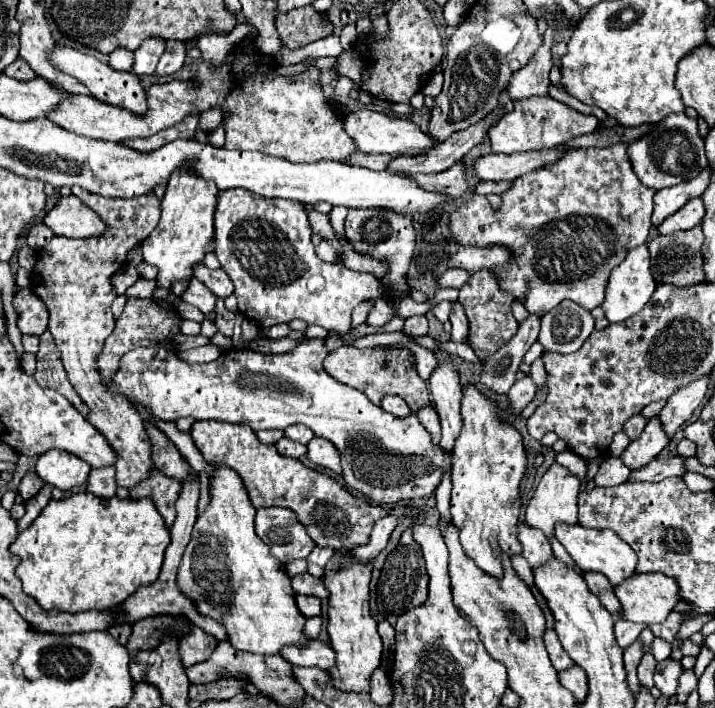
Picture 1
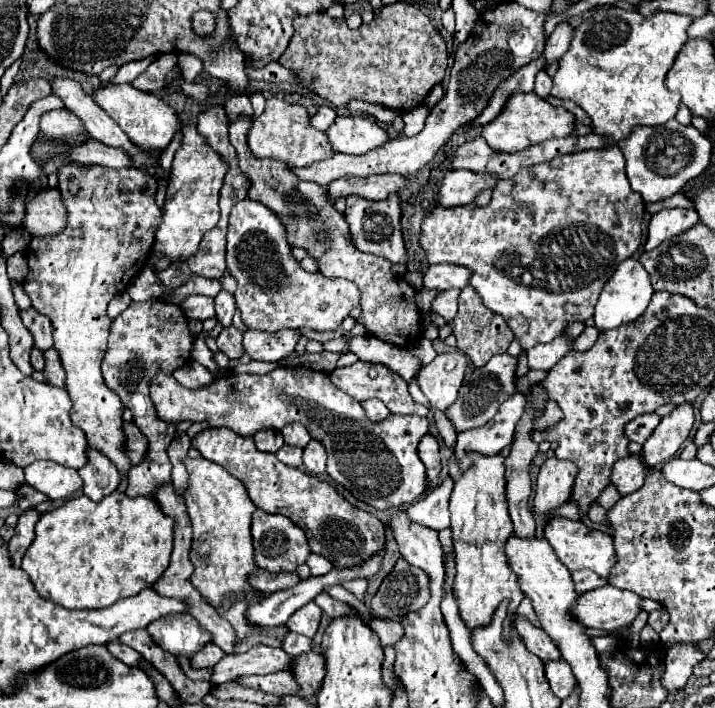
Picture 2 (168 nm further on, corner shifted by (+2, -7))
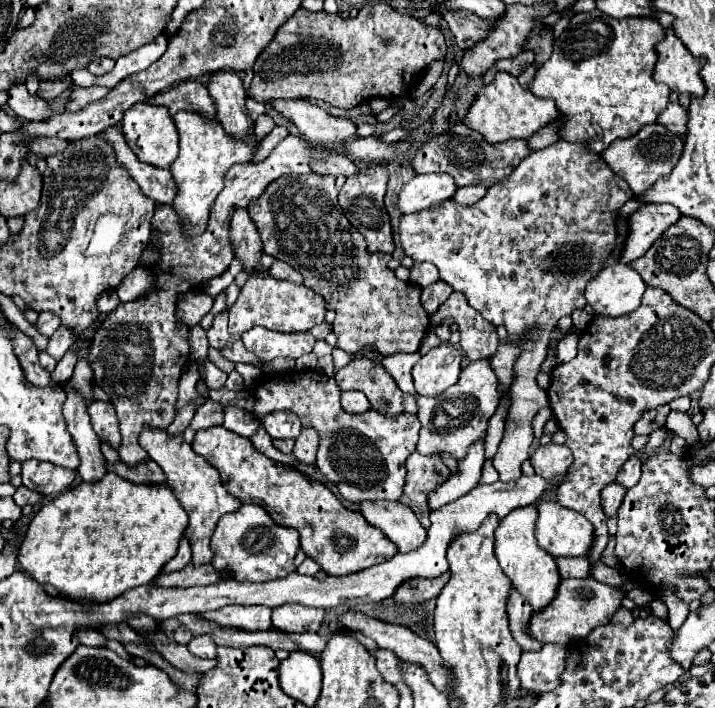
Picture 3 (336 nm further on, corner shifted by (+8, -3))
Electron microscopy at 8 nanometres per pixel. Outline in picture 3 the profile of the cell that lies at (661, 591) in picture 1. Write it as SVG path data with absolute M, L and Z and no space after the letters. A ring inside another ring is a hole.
M592 576L588 578L566 578L560 582L556 598L542 610L532 612L528 620L528 634L546 644L546 642L556 642L556 644L570 644L576 640L582 640L588 636L596 626L608 624L616 612L616 608L622 604L624 594L618 588L612 588L604 582L594 580Z

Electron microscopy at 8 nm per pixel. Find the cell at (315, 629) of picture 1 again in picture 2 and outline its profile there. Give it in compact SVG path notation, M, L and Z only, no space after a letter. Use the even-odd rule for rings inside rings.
M288 634L282 642L282 650L290 652L292 656L300 656L304 652L310 652L312 648L312 640L306 636L298 636L298 634Z

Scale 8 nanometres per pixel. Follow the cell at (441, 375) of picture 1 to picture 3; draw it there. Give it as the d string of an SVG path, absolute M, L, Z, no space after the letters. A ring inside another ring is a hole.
M446 344L432 348L416 362L412 370L416 392L422 396L438 396L448 386L456 384L462 370L460 362L462 362L460 348Z

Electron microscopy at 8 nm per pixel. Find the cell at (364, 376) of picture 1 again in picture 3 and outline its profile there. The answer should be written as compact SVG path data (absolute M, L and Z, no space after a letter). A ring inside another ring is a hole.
M368 358L350 360L346 368L342 368L334 376L340 390L360 390L370 400L370 406L384 416L398 414L414 414L416 398L404 394L394 378L376 362Z

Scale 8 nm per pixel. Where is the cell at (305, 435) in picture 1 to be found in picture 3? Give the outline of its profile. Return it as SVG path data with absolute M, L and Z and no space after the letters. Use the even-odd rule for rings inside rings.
M270 412L260 418L262 428L272 436L272 438L296 438L300 434L300 420L292 412Z

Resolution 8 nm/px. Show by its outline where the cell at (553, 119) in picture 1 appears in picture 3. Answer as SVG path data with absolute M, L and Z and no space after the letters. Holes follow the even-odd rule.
M496 72L494 80L490 84L482 84L474 102L468 108L468 114L464 116L464 124L484 136L488 144L506 142L510 138L522 138L528 140L534 132L544 128L556 120L556 106L554 100L536 98L532 92L524 90L518 84L518 78L508 72Z

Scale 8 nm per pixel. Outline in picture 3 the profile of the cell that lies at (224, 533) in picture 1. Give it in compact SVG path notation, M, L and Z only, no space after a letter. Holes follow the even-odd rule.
M142 428L138 444L162 468L168 484L172 486L172 490L176 492L182 508L190 516L186 538L188 538L190 548L192 548L192 564L200 566L204 562L210 562L212 556L214 556L212 550L210 550L210 538L212 538L212 532L216 528L216 522L224 514L236 512L236 508L242 506L242 502L226 492L216 468L210 466L202 456L198 456L192 450L192 446L184 440L182 434L170 436L166 430L160 430L160 428Z

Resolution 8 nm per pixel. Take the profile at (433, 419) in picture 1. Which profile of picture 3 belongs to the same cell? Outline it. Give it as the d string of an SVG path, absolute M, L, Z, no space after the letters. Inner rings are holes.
M414 452L408 458L406 468L408 476L400 502L408 506L412 512L416 512L420 524L428 528L428 514L430 514L428 494L450 478L450 470L440 460L440 456L420 456L418 452Z

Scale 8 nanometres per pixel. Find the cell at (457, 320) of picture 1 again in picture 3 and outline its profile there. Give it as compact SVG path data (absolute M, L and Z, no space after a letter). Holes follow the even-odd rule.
M434 282L421 290L421 303L430 314L436 312L436 308L440 308L440 304L452 294L452 288L448 288L448 284L444 282Z

